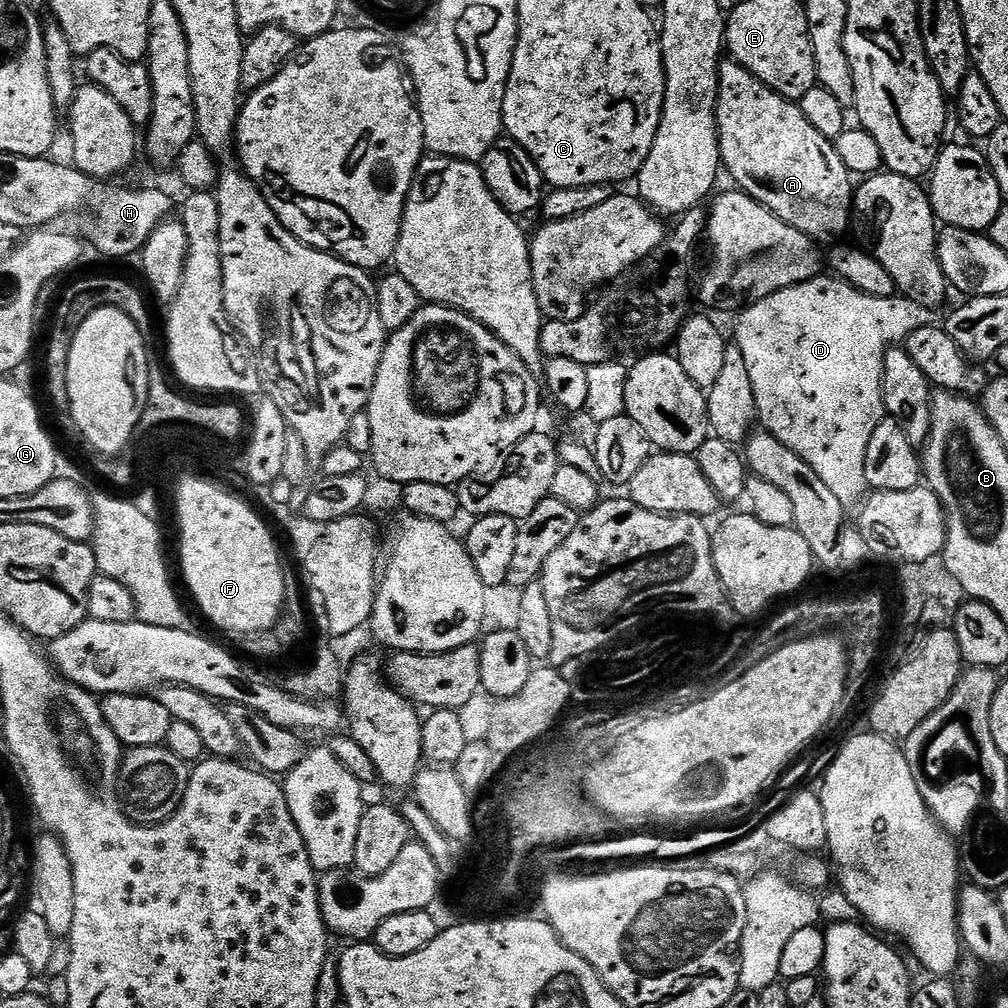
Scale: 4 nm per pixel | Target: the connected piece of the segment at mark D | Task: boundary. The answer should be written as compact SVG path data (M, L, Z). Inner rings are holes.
M817 274L813 280L807 280L801 284L790 286L786 290L778 290L766 298L762 298L757 304L749 304L735 317L736 320L736 340L735 347L742 350L742 358L746 358L746 371L750 374L750 383L754 386L754 402L756 403L756 414L759 423L767 431L772 432L780 442L786 445L798 458L826 482L826 487L837 496L838 502L845 506L856 506L865 499L869 491L866 482L866 446L870 446L870 438L874 430L886 419L886 409L884 406L884 356L888 349L893 347L897 342L903 342L914 330L922 326L933 323L933 309L920 305L914 300L908 300L907 297L897 294L890 298L874 298L870 294L862 294L854 286L850 286L845 280L837 278L835 275Z

